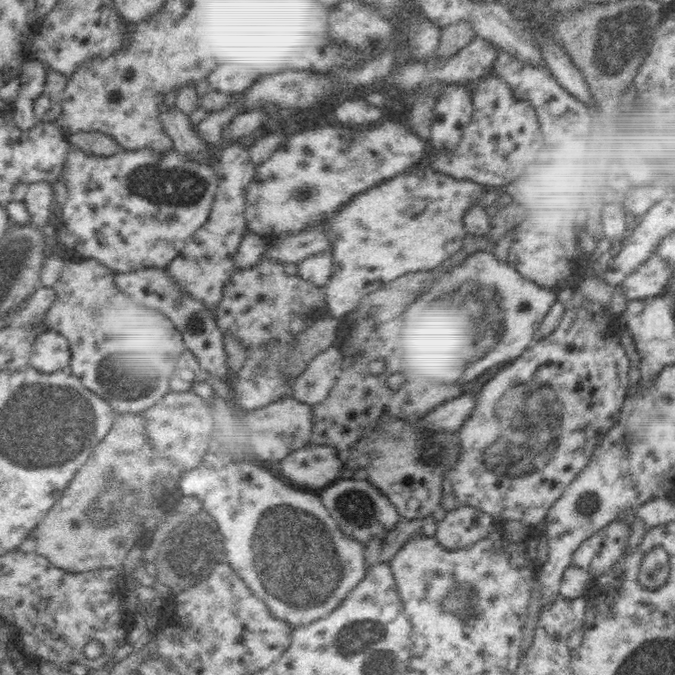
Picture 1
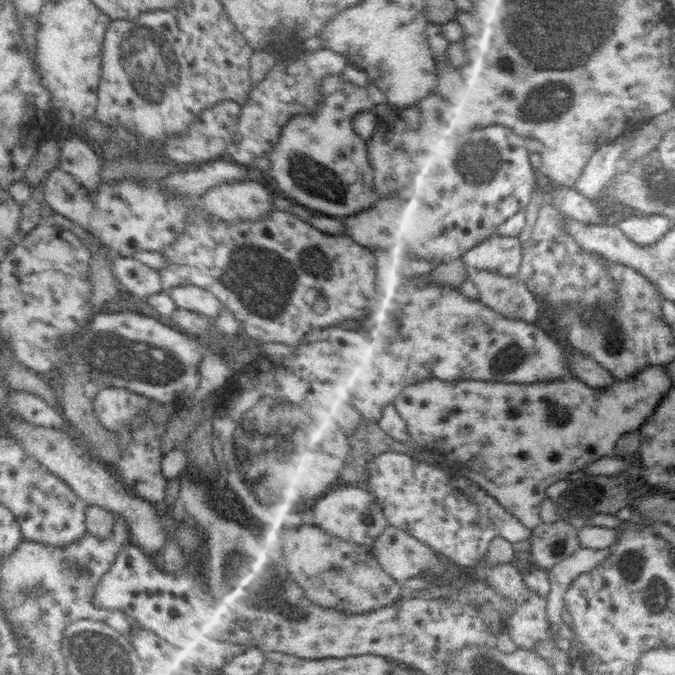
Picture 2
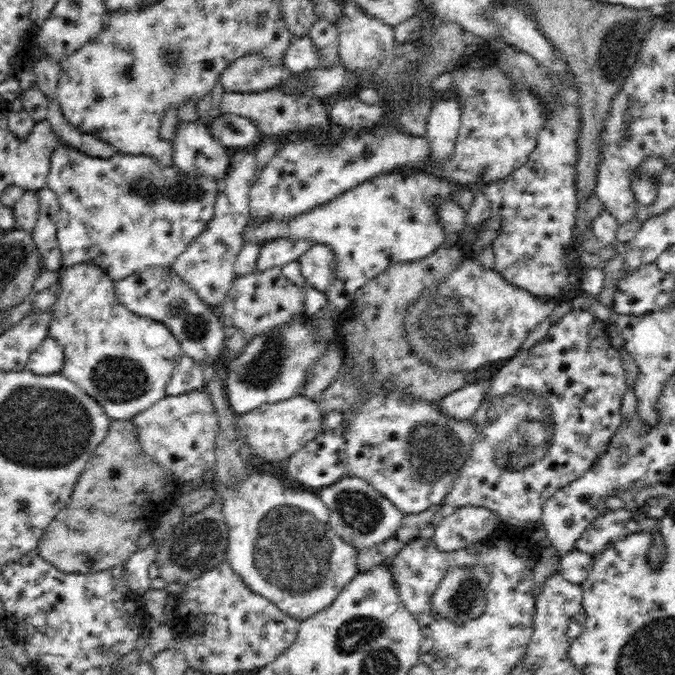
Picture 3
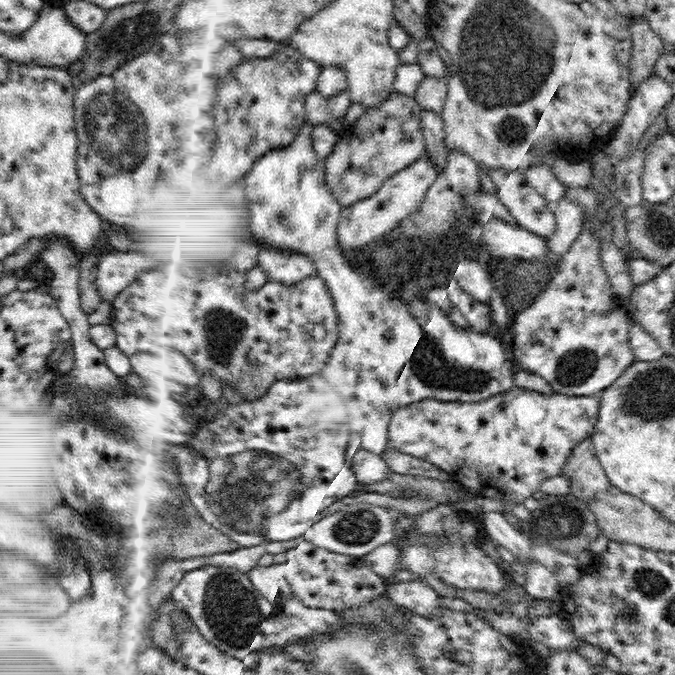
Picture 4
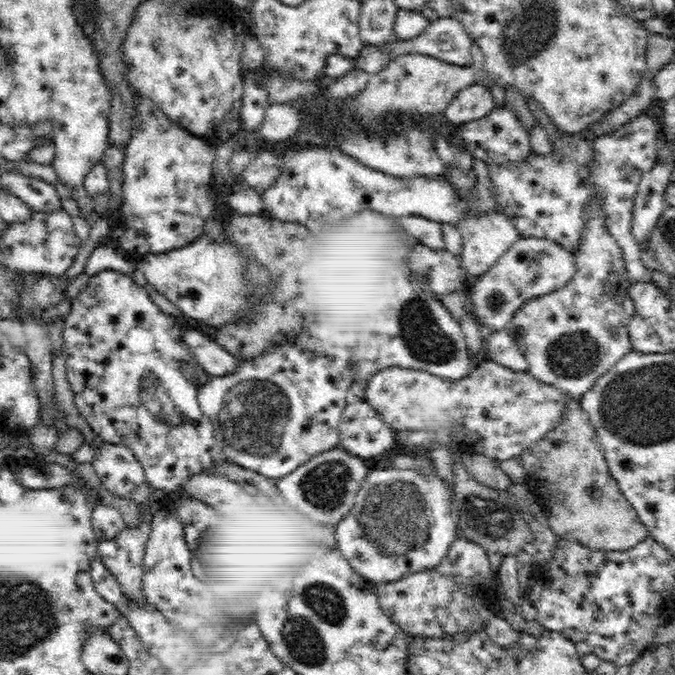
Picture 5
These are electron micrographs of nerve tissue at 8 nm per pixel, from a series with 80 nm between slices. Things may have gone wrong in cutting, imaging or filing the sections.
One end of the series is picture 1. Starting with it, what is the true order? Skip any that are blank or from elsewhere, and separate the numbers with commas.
1, 3, 5, 4, 2

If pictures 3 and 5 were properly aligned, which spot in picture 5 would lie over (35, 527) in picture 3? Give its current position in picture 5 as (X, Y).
(648, 507)

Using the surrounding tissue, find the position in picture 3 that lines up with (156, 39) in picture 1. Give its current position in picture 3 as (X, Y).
(158, 39)

